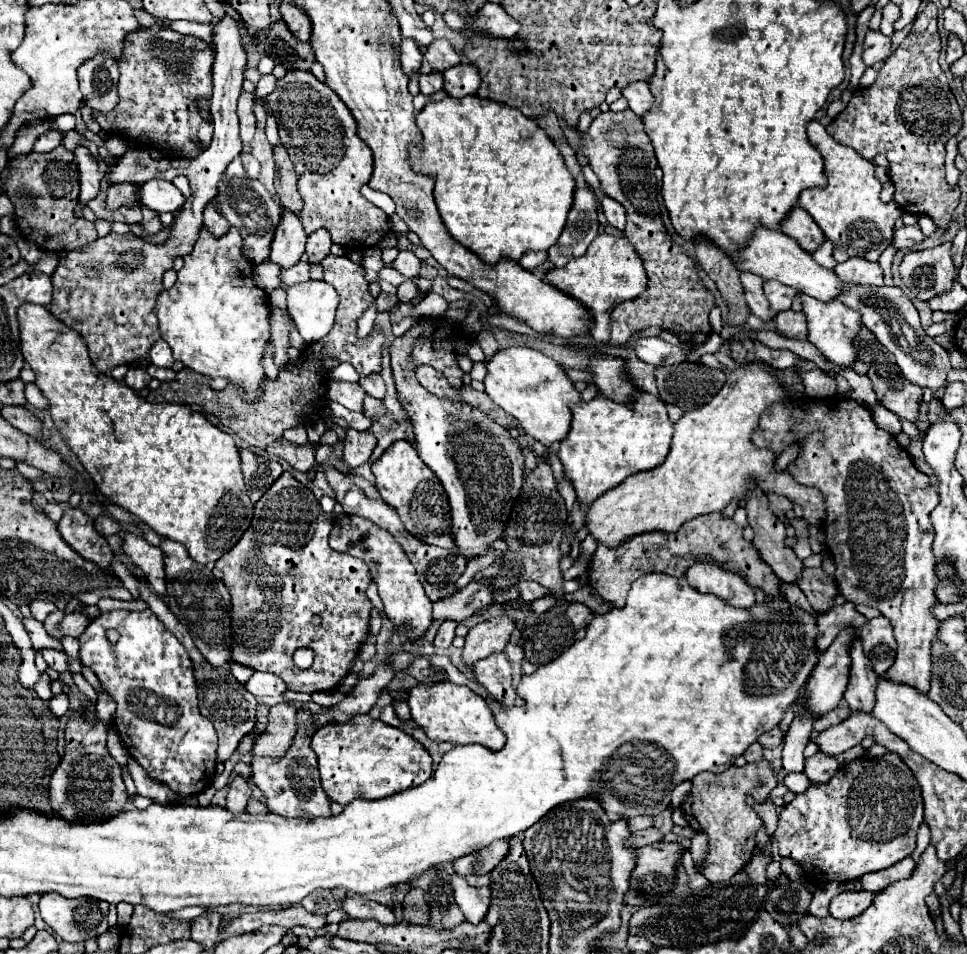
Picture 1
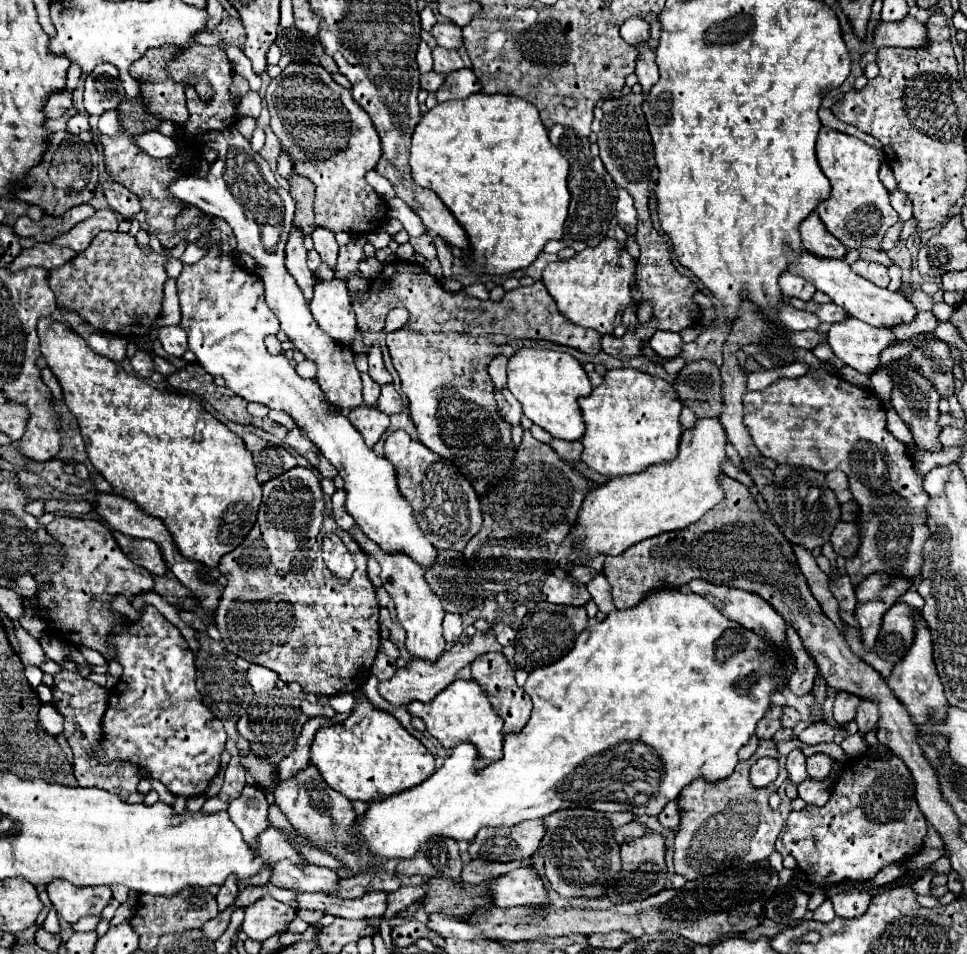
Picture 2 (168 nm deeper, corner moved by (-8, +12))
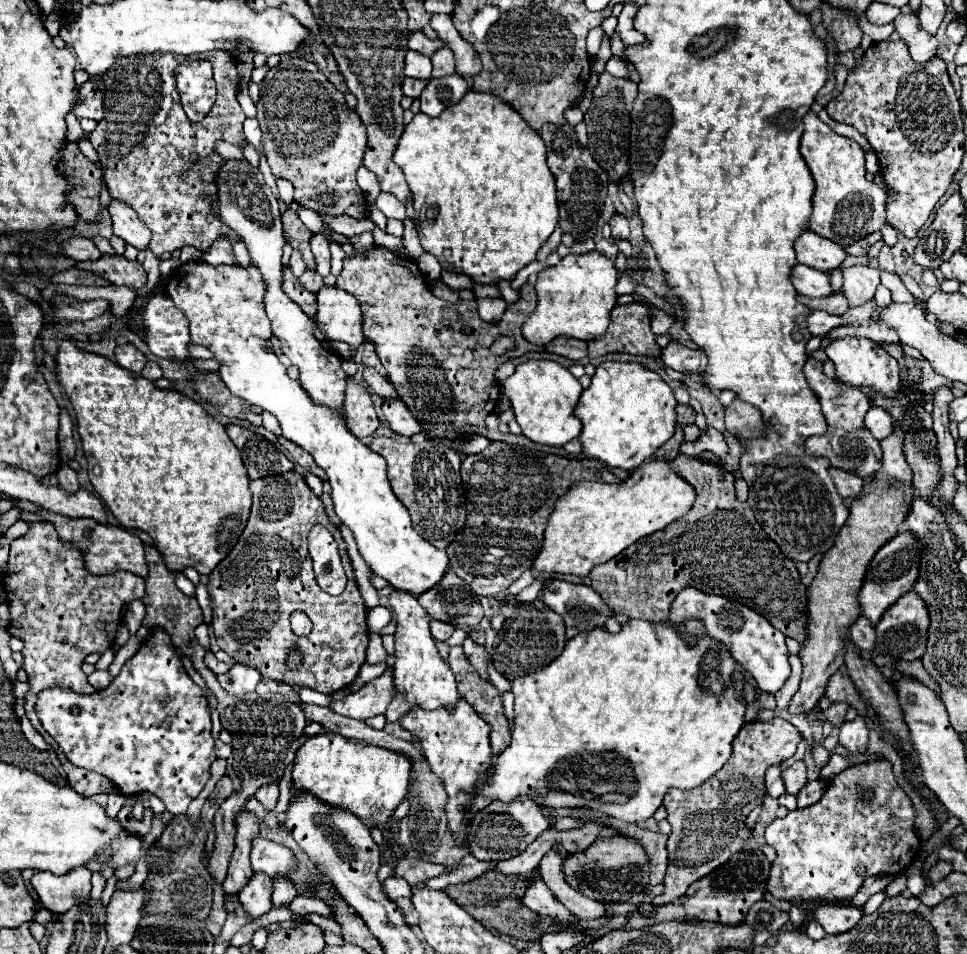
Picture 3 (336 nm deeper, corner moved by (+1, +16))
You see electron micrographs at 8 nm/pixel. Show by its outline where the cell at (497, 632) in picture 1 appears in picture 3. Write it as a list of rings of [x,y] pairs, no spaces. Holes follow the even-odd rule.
[[[387,668],[381,676],[361,686],[361,690],[351,692],[341,702],[331,702],[331,710],[339,712],[347,718],[365,720],[375,714],[385,714],[391,700],[397,696],[397,688],[393,684],[393,668]]]

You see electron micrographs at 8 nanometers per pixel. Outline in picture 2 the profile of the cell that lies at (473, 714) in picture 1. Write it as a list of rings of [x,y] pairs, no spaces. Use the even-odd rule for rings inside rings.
[[[454,680],[444,692],[440,692],[434,700],[422,704],[422,702],[412,702],[408,704],[408,712],[412,716],[418,716],[424,720],[426,730],[442,744],[442,748],[452,750],[460,742],[470,742],[476,746],[478,756],[476,756],[476,768],[484,768],[490,762],[500,760],[502,756],[502,744],[504,744],[504,734],[502,734],[502,718],[494,712],[494,708],[488,704],[486,692],[472,682],[472,680]]]

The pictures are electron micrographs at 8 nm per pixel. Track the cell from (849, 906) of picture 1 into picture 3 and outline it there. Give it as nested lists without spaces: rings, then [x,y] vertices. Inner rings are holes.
[[[823,902],[815,910],[815,918],[827,934],[847,932],[859,922],[861,910],[847,902]]]

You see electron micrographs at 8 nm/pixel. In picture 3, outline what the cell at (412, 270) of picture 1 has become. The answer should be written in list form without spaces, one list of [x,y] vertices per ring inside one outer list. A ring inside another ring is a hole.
[[[381,192],[375,200],[377,210],[381,210],[387,218],[395,218],[395,220],[405,220],[405,204],[399,202],[395,196]]]

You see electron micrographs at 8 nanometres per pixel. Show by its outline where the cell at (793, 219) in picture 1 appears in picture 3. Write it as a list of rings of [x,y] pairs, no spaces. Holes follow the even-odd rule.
[[[811,230],[801,232],[801,236],[795,242],[795,252],[797,252],[799,264],[811,266],[811,268],[827,272],[827,274],[833,272],[835,268],[839,268],[847,256],[839,244],[825,240]]]

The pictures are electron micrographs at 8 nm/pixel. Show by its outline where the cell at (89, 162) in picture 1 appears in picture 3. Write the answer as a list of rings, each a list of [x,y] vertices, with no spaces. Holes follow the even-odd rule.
[[[111,200],[109,214],[113,220],[113,232],[121,236],[127,244],[135,246],[137,250],[145,250],[151,240],[151,232],[145,224],[137,218],[137,212],[125,204],[123,200]]]

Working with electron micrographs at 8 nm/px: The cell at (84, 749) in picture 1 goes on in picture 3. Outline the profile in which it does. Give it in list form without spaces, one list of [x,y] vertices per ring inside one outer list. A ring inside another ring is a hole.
[[[33,522],[33,524],[31,524],[31,528],[29,528],[29,532],[27,532],[25,536],[15,538],[15,540],[11,542],[9,566],[7,566],[5,574],[3,574],[3,590],[5,590],[5,594],[7,594],[9,612],[11,612],[11,624],[9,624],[9,628],[7,628],[7,630],[9,630],[13,636],[17,636],[17,638],[21,638],[21,640],[25,642],[25,648],[23,648],[23,656],[25,656],[23,670],[27,672],[28,682],[31,684],[31,689],[27,696],[25,696],[25,715],[29,718],[29,720],[31,720],[33,727],[43,736],[47,744],[49,744],[53,750],[57,752],[57,756],[59,756],[59,760],[61,760],[61,764],[63,764],[63,768],[65,768],[65,772],[67,772],[67,782],[69,782],[69,786],[71,786],[75,792],[81,792],[81,794],[85,794],[85,796],[103,794],[103,792],[105,792],[105,794],[113,792],[113,790],[115,790],[115,784],[113,784],[111,780],[105,780],[103,776],[99,776],[99,774],[95,774],[95,772],[89,772],[89,770],[85,770],[85,768],[73,766],[73,764],[67,760],[67,756],[63,754],[63,750],[61,750],[59,744],[57,744],[42,727],[35,711],[35,702],[37,702],[39,692],[55,686],[67,688],[82,695],[88,695],[95,692],[95,689],[91,686],[91,684],[89,684],[89,682],[87,682],[87,676],[85,676],[85,674],[83,674],[83,670],[81,670],[83,658],[85,658],[87,654],[93,654],[93,652],[103,652],[105,648],[111,648],[111,646],[113,646],[115,636],[117,636],[117,628],[119,628],[119,620],[121,620],[121,616],[123,616],[125,606],[127,606],[129,602],[133,602],[133,600],[141,600],[141,598],[143,598],[143,592],[145,592],[145,588],[143,588],[143,578],[141,578],[141,576],[135,576],[135,574],[131,574],[131,572],[125,572],[125,570],[119,570],[119,572],[113,572],[113,574],[91,574],[91,572],[87,572],[87,568],[85,568],[85,560],[83,560],[83,552],[81,552],[81,550],[79,550],[73,542],[65,542],[65,540],[61,540],[61,538],[59,538],[59,534],[57,534],[57,528],[55,528],[51,522]]]

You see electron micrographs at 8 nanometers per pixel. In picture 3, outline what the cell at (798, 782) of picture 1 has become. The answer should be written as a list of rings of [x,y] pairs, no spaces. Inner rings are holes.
[[[821,780],[807,782],[807,786],[797,792],[797,808],[807,808],[815,804],[823,796],[823,792],[825,792],[825,782]]]

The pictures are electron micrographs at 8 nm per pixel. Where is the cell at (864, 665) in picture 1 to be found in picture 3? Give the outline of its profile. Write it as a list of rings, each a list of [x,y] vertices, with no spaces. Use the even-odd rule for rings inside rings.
[[[857,716],[855,720],[841,724],[839,742],[849,752],[865,752],[867,750],[867,740],[869,740],[869,728],[867,728],[863,716]]]

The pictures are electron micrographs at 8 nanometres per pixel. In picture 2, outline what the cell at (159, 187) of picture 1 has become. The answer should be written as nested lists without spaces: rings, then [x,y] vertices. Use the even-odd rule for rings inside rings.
[[[228,128],[226,132],[206,132],[194,137],[194,141],[208,147],[213,147],[219,151],[218,160],[210,166],[208,176],[206,178],[198,178],[198,176],[188,176],[188,178],[180,178],[176,182],[170,184],[170,192],[180,198],[186,204],[192,204],[196,208],[200,208],[204,214],[214,216],[214,218],[222,218],[230,224],[230,228],[236,234],[238,240],[238,250],[250,254],[258,266],[260,266],[260,280],[264,282],[264,290],[266,290],[266,304],[268,308],[278,316],[280,320],[280,330],[288,336],[288,340],[294,344],[296,350],[300,350],[304,354],[306,360],[312,360],[316,364],[316,382],[320,384],[322,392],[328,396],[328,400],[340,408],[356,408],[362,404],[362,382],[360,382],[360,372],[354,366],[354,352],[346,346],[342,346],[340,342],[332,340],[332,336],[328,336],[324,330],[318,328],[296,280],[292,280],[292,276],[286,270],[284,264],[284,246],[288,242],[290,230],[292,230],[292,218],[294,218],[294,200],[290,196],[288,190],[284,190],[278,182],[276,176],[272,174],[268,162],[252,150],[250,142],[246,138],[242,138],[242,134],[236,128]]]

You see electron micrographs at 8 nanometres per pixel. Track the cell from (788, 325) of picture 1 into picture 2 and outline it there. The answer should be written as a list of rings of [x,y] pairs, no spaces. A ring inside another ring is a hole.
[[[790,298],[788,300],[794,308],[800,308],[800,310],[808,310],[812,314],[816,314],[822,322],[828,322],[828,324],[834,324],[834,322],[840,322],[844,320],[844,316],[848,316],[848,312],[844,312],[844,308],[836,306],[836,304],[816,304],[816,302],[802,302],[798,298]]]

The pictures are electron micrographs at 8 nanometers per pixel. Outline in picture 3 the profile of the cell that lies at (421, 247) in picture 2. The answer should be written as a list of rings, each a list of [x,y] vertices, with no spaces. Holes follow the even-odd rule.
[[[405,218],[405,220],[403,220],[403,226],[405,226],[405,234],[403,234],[405,252],[407,252],[411,258],[419,258],[425,250],[423,250],[421,242],[419,242],[419,234],[417,234],[417,230],[415,230],[415,224],[413,224],[409,218]]]

